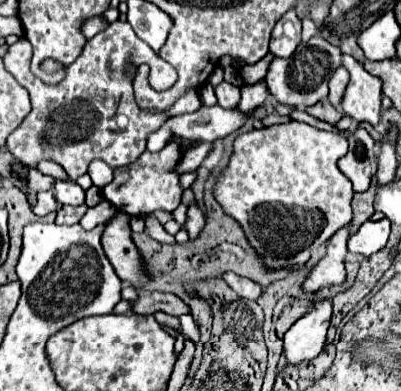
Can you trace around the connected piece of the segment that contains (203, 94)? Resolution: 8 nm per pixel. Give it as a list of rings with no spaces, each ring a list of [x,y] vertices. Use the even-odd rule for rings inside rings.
[[[206,83],[206,87],[202,87],[202,89],[198,89],[198,95],[200,95],[202,105],[206,105],[206,107],[212,107],[212,105],[218,103],[216,95],[214,95],[214,89],[212,89],[210,83]]]

